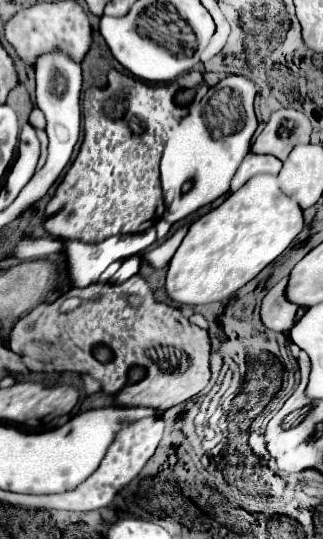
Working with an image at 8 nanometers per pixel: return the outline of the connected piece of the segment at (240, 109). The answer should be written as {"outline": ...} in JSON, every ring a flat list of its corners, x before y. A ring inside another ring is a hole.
{"outline":[[227,76,217,86,209,88,201,112,187,114,171,132,161,158,161,184,167,206,163,218,167,222,179,222,229,192,231,178,249,154,251,136,259,124,253,110,255,94,257,88,249,78],[187,180,193,180,193,188,183,194,181,184]]}

